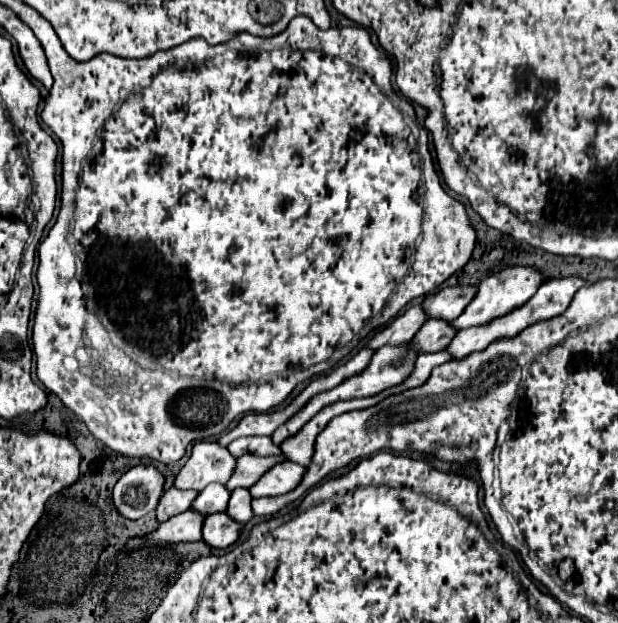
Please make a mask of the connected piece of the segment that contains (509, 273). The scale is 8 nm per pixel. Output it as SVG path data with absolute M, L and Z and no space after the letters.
M514 265L514 267L506 267L502 269L502 273L494 273L494 275L488 275L480 287L478 287L478 293L476 297L472 299L472 303L464 309L464 313L452 323L456 329L468 329L468 327L474 327L474 325L484 325L488 321L492 321L494 317L502 317L506 313L510 313L512 309L524 305L536 291L538 287L546 281L544 273L534 269L534 267L524 267L524 265Z

